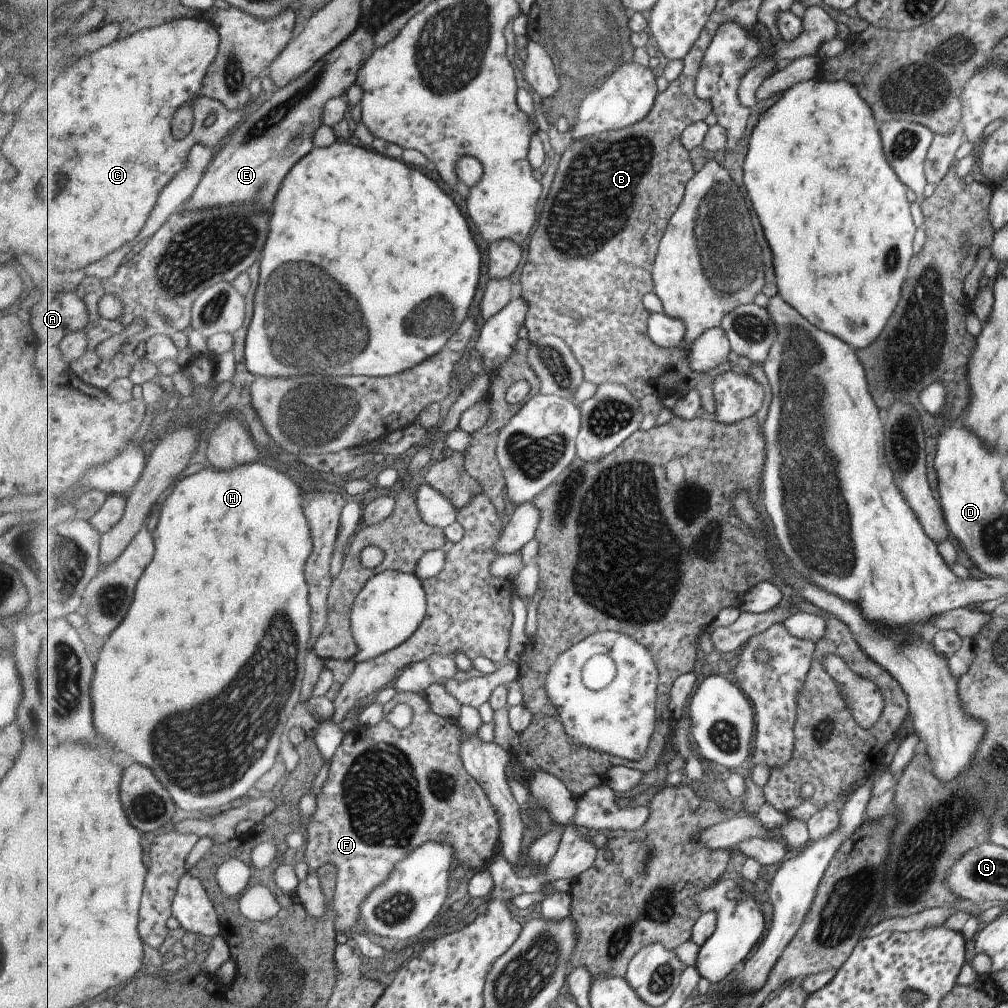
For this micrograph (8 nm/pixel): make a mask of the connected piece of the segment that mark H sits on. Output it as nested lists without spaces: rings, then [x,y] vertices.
[[[261,460],[250,463],[242,467],[230,471],[218,471],[213,466],[206,464],[205,468],[200,472],[185,476],[183,479],[176,483],[173,491],[166,496],[158,512],[158,521],[153,529],[152,535],[154,542],[156,543],[156,556],[153,559],[151,565],[145,570],[144,576],[140,578],[138,582],[136,593],[129,609],[127,616],[124,618],[125,622],[122,622],[106,639],[100,652],[100,659],[97,661],[95,667],[95,674],[92,680],[92,709],[94,716],[94,725],[97,732],[99,732],[104,738],[105,742],[109,742],[109,747],[117,752],[125,752],[129,756],[133,756],[135,760],[139,760],[141,764],[153,768],[153,772],[157,774],[157,778],[161,778],[161,782],[165,782],[165,788],[169,790],[169,794],[173,794],[173,800],[177,804],[179,810],[187,811],[191,813],[199,813],[202,810],[211,810],[211,808],[221,808],[225,804],[231,804],[238,798],[243,798],[249,794],[251,788],[255,788],[255,784],[275,766],[277,758],[279,758],[281,750],[281,736],[283,736],[283,730],[285,730],[285,724],[293,712],[293,708],[297,706],[299,697],[303,696],[303,681],[306,672],[306,654],[309,649],[310,638],[312,637],[312,606],[311,606],[311,590],[307,588],[307,582],[305,582],[305,574],[303,574],[303,568],[305,568],[305,562],[307,558],[312,556],[313,540],[311,540],[311,528],[309,528],[309,522],[307,522],[307,516],[304,513],[304,492],[301,488],[285,474],[277,466],[267,466],[267,464],[261,464]]]

